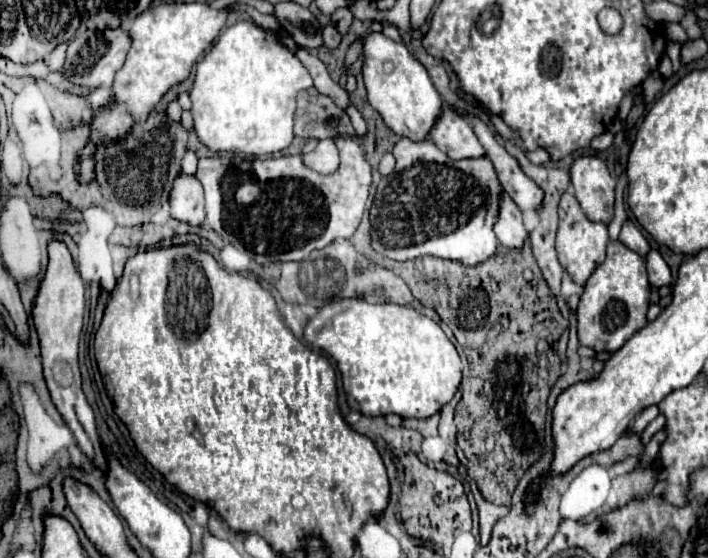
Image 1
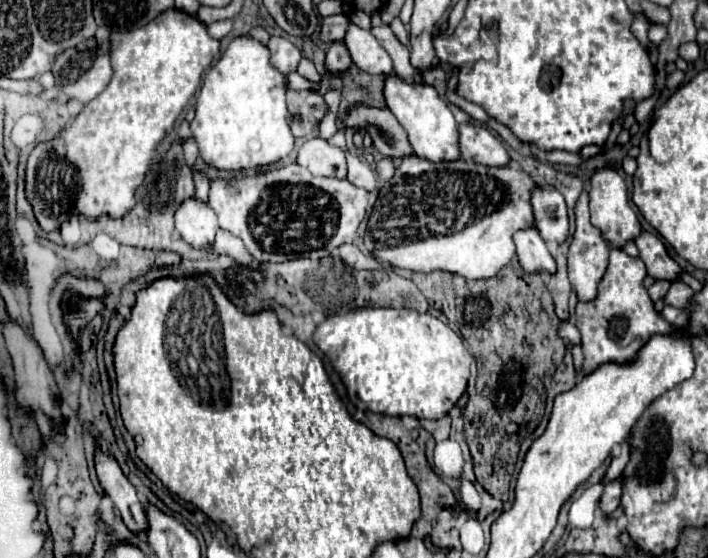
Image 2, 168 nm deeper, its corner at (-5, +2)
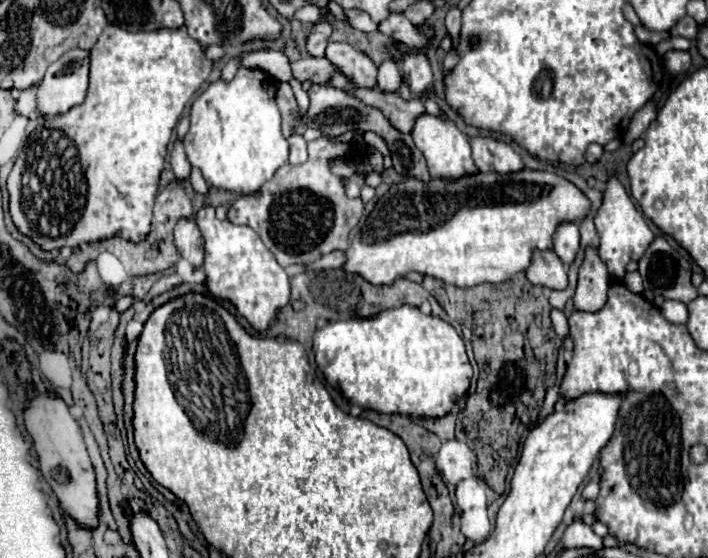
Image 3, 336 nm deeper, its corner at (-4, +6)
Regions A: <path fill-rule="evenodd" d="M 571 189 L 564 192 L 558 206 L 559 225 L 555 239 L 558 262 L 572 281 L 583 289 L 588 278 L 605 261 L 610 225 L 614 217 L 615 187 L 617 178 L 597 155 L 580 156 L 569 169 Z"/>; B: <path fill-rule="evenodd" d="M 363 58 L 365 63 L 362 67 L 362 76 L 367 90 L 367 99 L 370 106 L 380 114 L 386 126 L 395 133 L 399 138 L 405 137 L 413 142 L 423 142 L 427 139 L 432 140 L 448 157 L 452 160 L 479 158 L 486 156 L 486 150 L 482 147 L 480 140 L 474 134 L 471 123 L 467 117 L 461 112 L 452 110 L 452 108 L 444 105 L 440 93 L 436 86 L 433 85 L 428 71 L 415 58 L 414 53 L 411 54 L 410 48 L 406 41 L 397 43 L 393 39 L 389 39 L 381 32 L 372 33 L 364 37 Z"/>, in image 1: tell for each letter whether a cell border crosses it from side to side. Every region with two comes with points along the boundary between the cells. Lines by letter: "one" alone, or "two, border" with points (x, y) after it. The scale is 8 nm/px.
A: two, border (571, 188), (583, 212), (591, 220), (602, 222), (606, 226)
B: two, border (444, 105), (435, 124), (431, 128), (428, 138)

